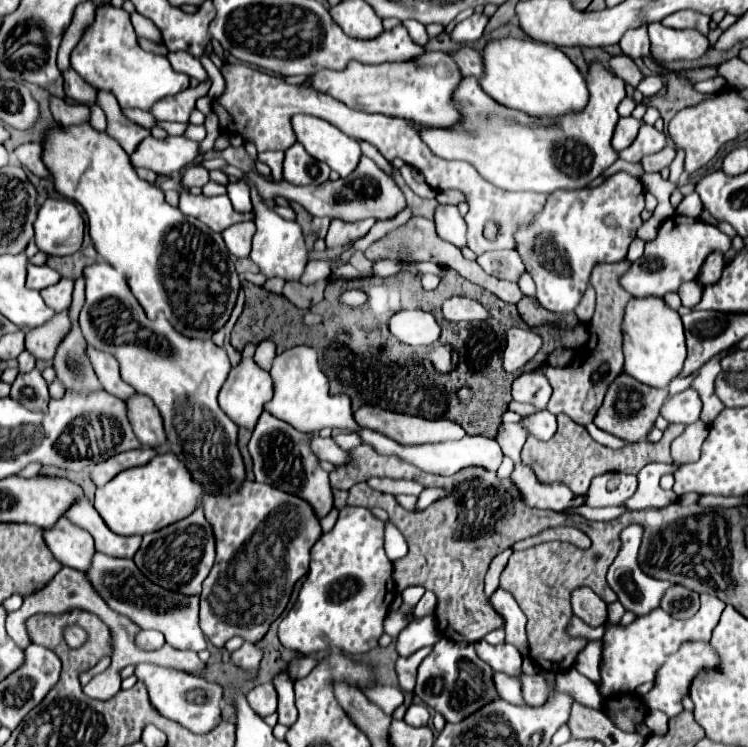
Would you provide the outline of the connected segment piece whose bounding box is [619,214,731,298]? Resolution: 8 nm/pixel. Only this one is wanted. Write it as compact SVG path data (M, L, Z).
M673 214L669 220L663 222L659 228L659 234L655 240L645 244L645 254L631 262L631 268L621 276L623 288L631 292L633 296L659 296L663 298L667 292L677 292L677 288L687 282L695 280L703 260L711 250L727 252L731 244L731 238L717 230L717 226L705 224L697 218Z

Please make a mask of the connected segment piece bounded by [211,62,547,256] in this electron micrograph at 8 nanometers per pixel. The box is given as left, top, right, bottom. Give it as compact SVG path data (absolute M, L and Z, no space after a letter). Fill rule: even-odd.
M225 62L221 66L221 74L225 78L225 90L219 98L211 100L213 112L219 116L219 130L221 132L235 132L237 136L243 136L243 142L249 144L253 142L257 152L265 150L287 150L289 146L295 144L295 134L291 130L291 116L293 114L309 114L323 118L331 124L335 124L341 132L355 140L365 140L371 142L387 160L401 158L405 164L415 166L423 176L425 182L433 190L447 190L447 188L457 188L467 196L469 212L465 214L465 224L467 224L467 246L479 256L487 250L497 250L497 248L515 248L513 240L513 230L517 224L525 224L545 206L543 194L499 194L499 188L489 184L487 180L481 180L477 170L471 164L465 162L451 162L451 160L441 160L435 156L427 144L417 134L417 124L411 126L403 118L391 118L385 114L367 114L353 110L339 100L333 100L331 96L323 92L315 92L315 88L307 84L291 86L283 78L249 68L245 64L231 64ZM487 222L495 222L499 226L497 236L493 240L485 238L483 230Z

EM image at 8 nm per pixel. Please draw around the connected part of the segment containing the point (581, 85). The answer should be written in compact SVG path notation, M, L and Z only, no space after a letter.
M517 38L489 40L481 50L481 58L483 76L479 78L479 84L499 104L521 110L535 118L551 120L557 120L569 110L579 112L587 104L589 92L583 74L557 46Z

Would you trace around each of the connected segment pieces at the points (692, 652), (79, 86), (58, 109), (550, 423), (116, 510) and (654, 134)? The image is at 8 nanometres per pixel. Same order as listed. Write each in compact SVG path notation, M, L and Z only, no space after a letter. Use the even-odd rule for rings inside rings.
M689 642L689 644L683 644L675 654L671 654L667 658L667 662L661 666L659 674L657 674L657 680L655 680L655 686L651 692L647 692L643 696L643 702L651 708L651 710L661 710L663 714L667 716L677 716L683 706L681 706L681 698L685 694L689 694L689 686L691 686L691 680L695 678L695 674L699 674L701 670L713 670L717 666L717 654L713 652L713 648L709 646L709 642Z
M67 68L63 74L65 80L65 94L77 102L87 102L87 104L95 104L95 88L91 88L81 76L77 76L71 68Z
M55 96L49 98L49 108L51 108L55 122L63 124L63 126L81 124L81 122L89 120L89 108L87 106L73 106L73 104L67 104L65 100L55 98Z
M541 410L533 416L529 416L527 428L529 428L529 434L537 436L539 440L549 440L557 430L557 422L549 410Z
M163 452L157 454L155 460L149 460L149 464L123 470L103 488L97 488L95 510L115 534L143 536L187 518L197 508L201 494L203 488L191 480L191 472L183 468L183 462L173 452Z
M641 122L641 128L639 128L635 142L631 146L627 146L625 150L621 150L619 158L627 160L627 162L639 162L643 156L659 152L661 148L665 148L665 144L667 144L667 138L663 132Z

